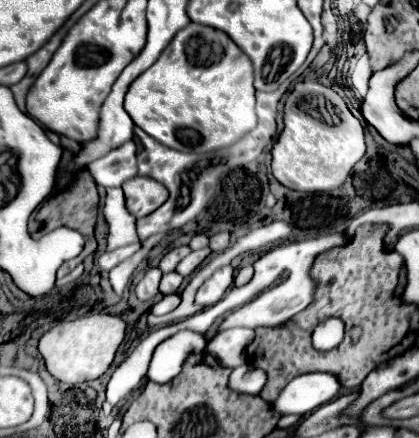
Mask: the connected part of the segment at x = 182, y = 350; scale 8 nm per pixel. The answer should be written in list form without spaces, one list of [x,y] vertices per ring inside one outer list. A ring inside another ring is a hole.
[[[197,332],[173,335],[154,350],[146,377],[158,383],[166,383],[174,379],[182,371],[184,359],[188,359],[193,353],[203,353],[206,344],[205,336]]]

